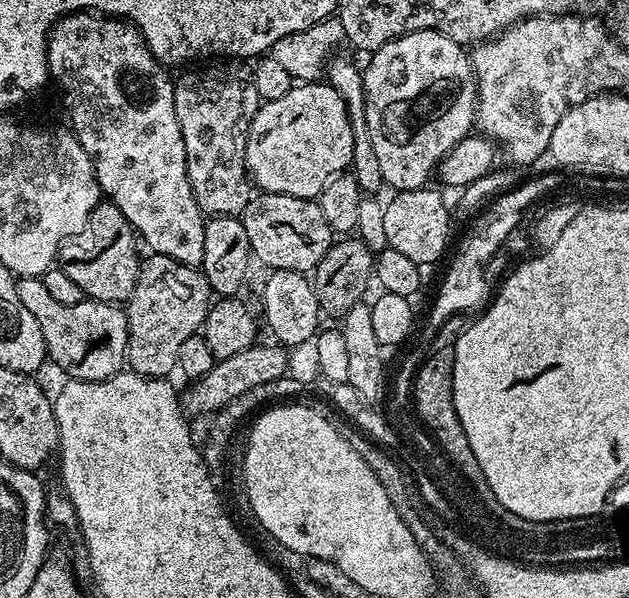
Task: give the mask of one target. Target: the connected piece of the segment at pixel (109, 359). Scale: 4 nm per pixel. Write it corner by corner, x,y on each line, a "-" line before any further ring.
41,277
17,278
20,303
28,307
32,319
40,323
46,355
75,381
107,381
127,368
128,323
125,308
108,301
83,299
80,303
56,303

